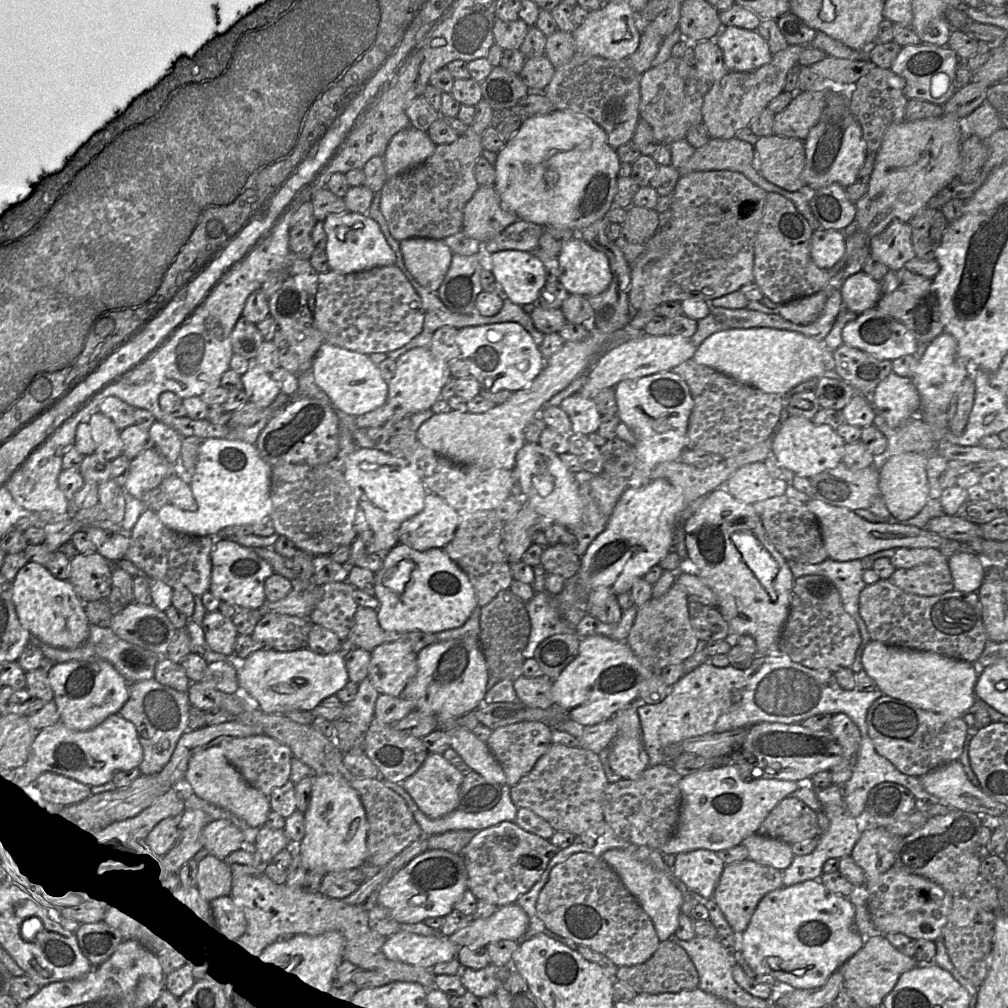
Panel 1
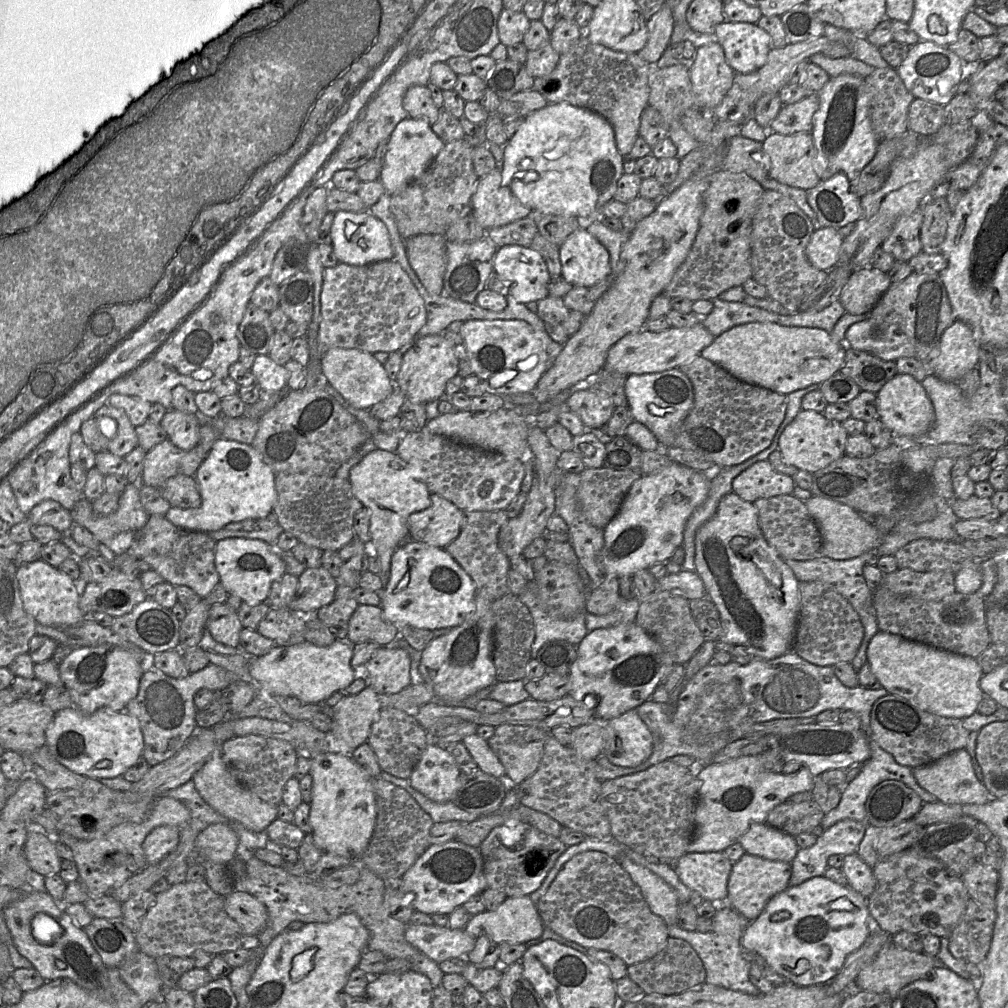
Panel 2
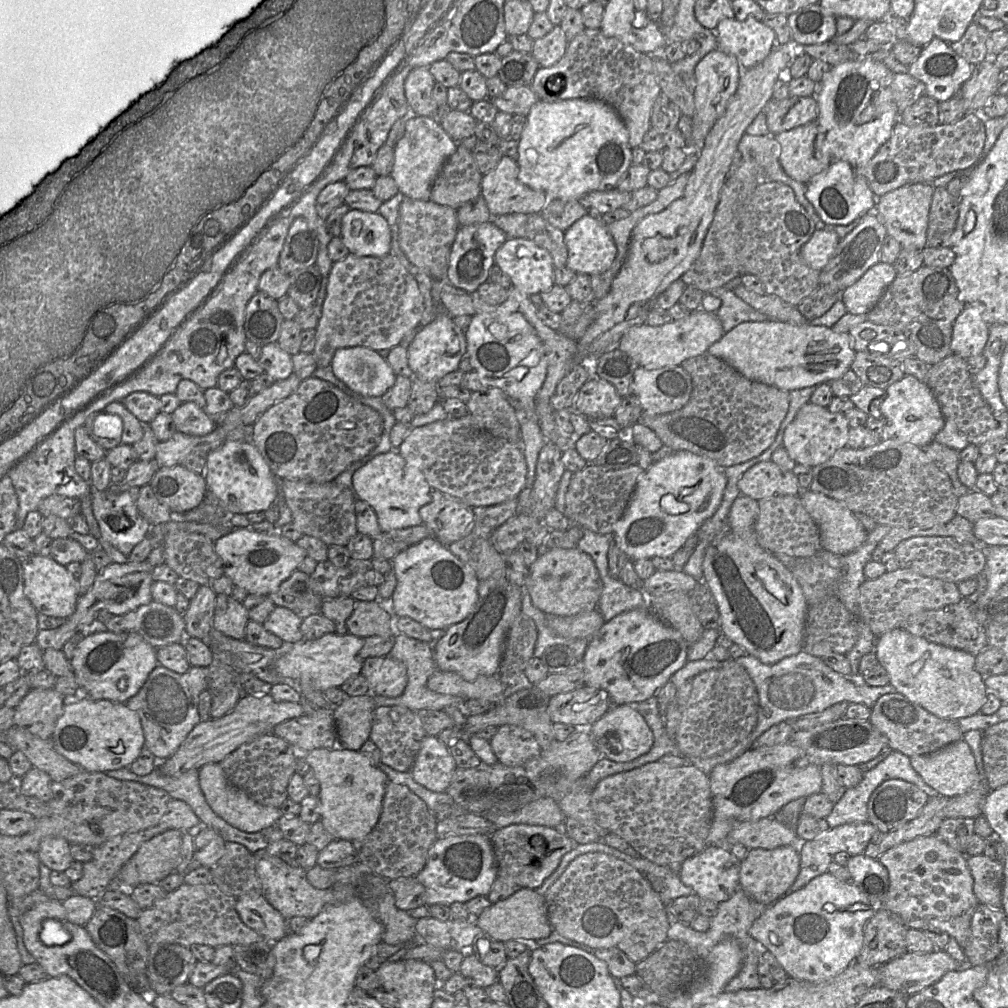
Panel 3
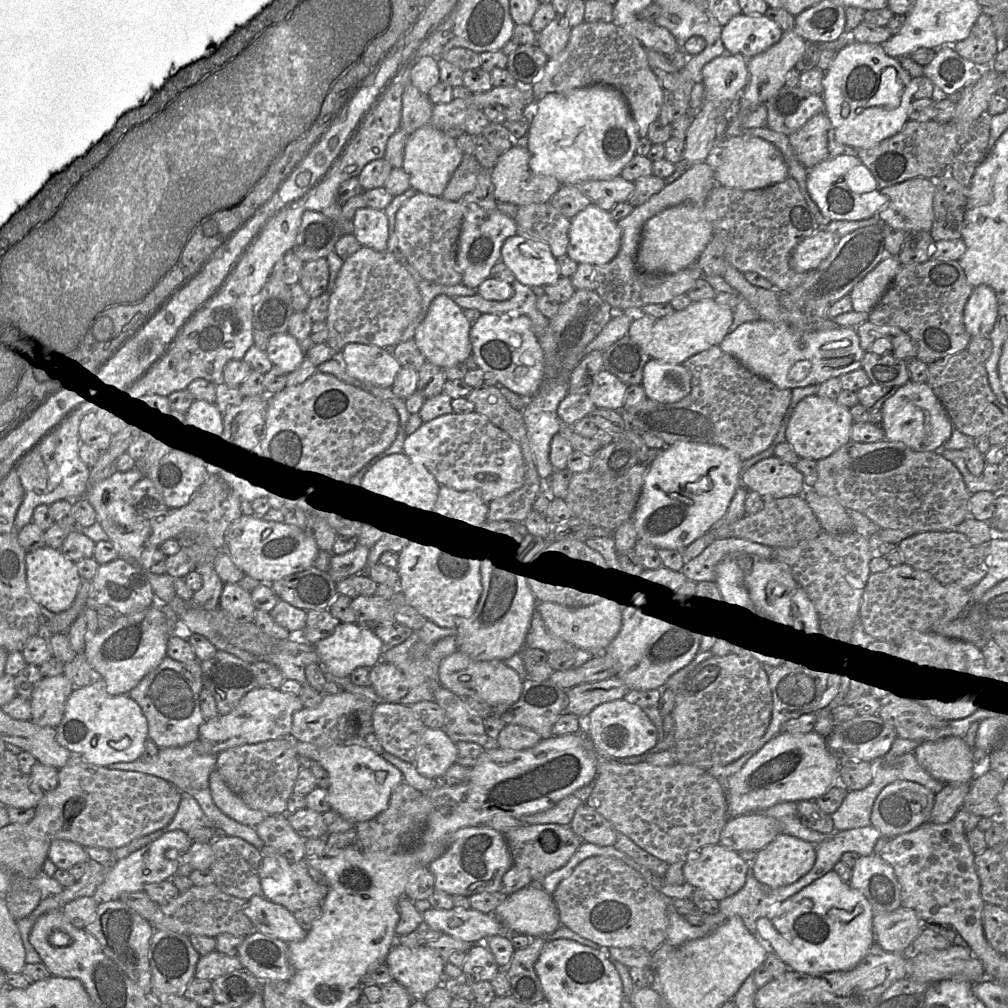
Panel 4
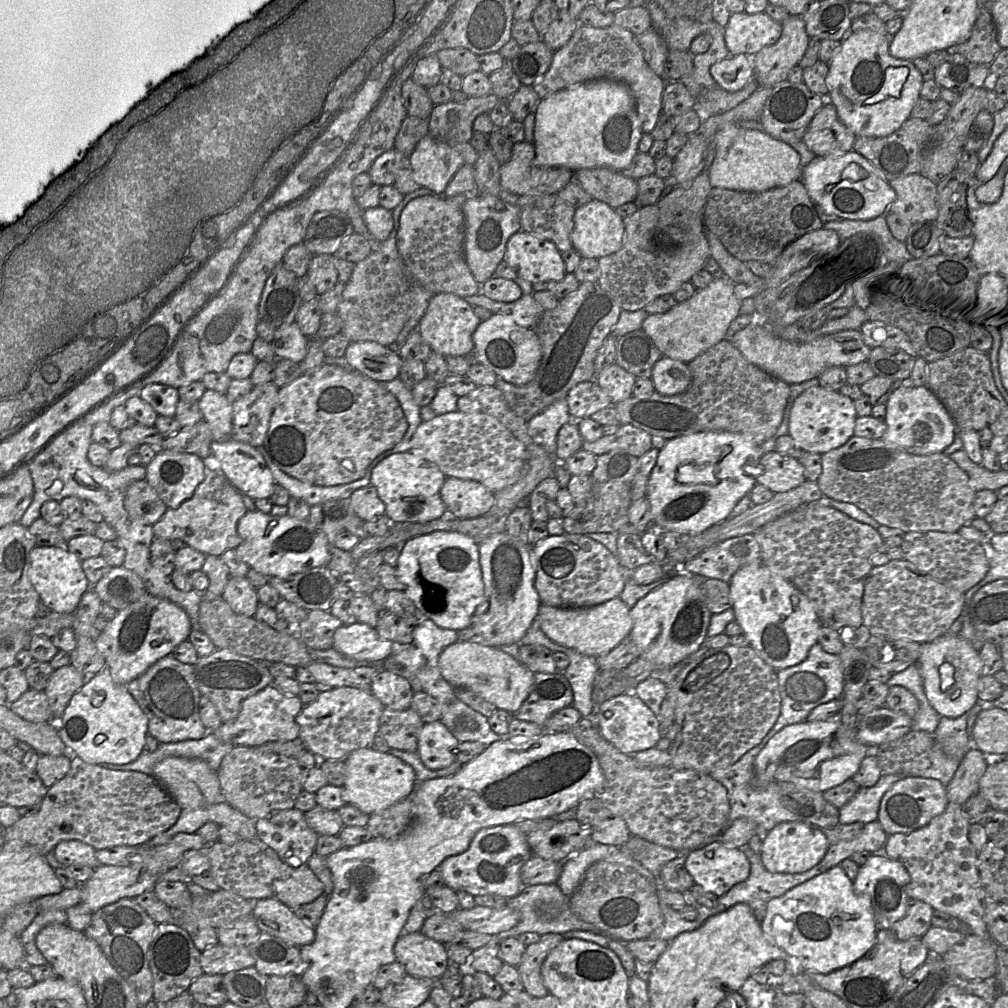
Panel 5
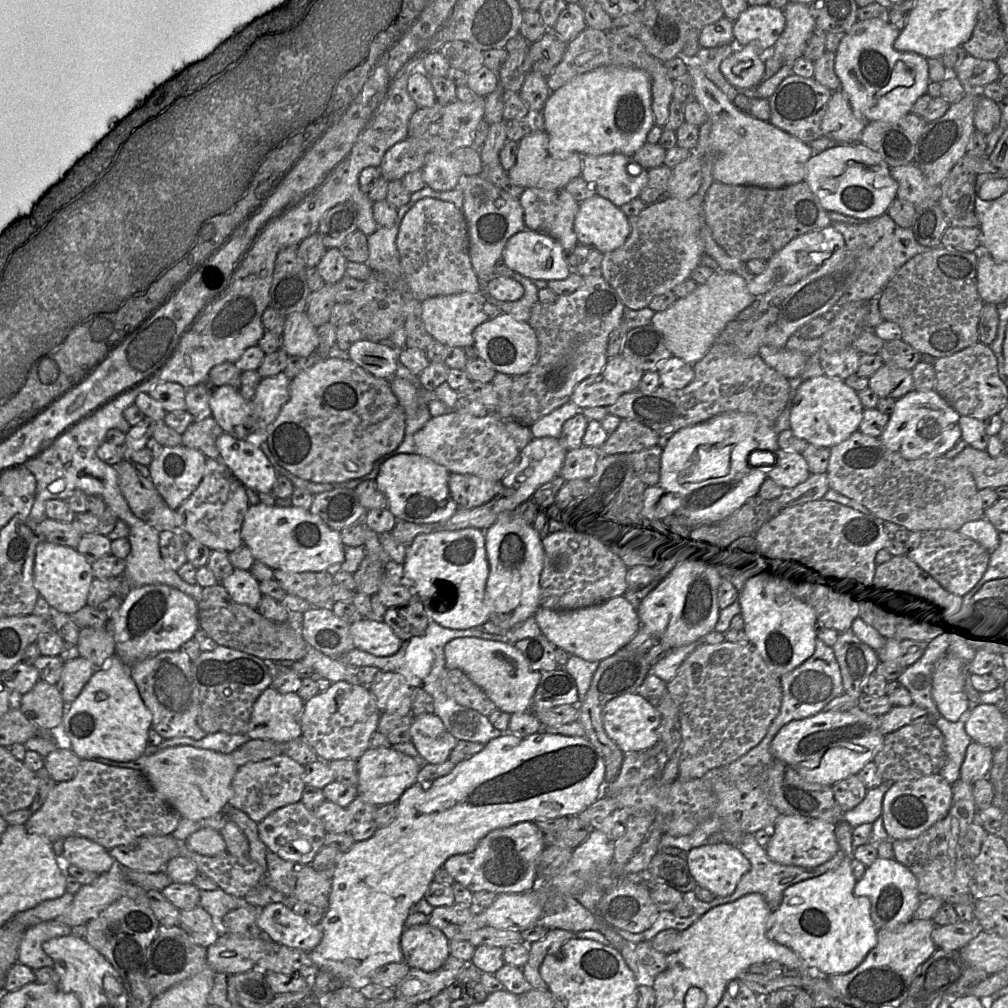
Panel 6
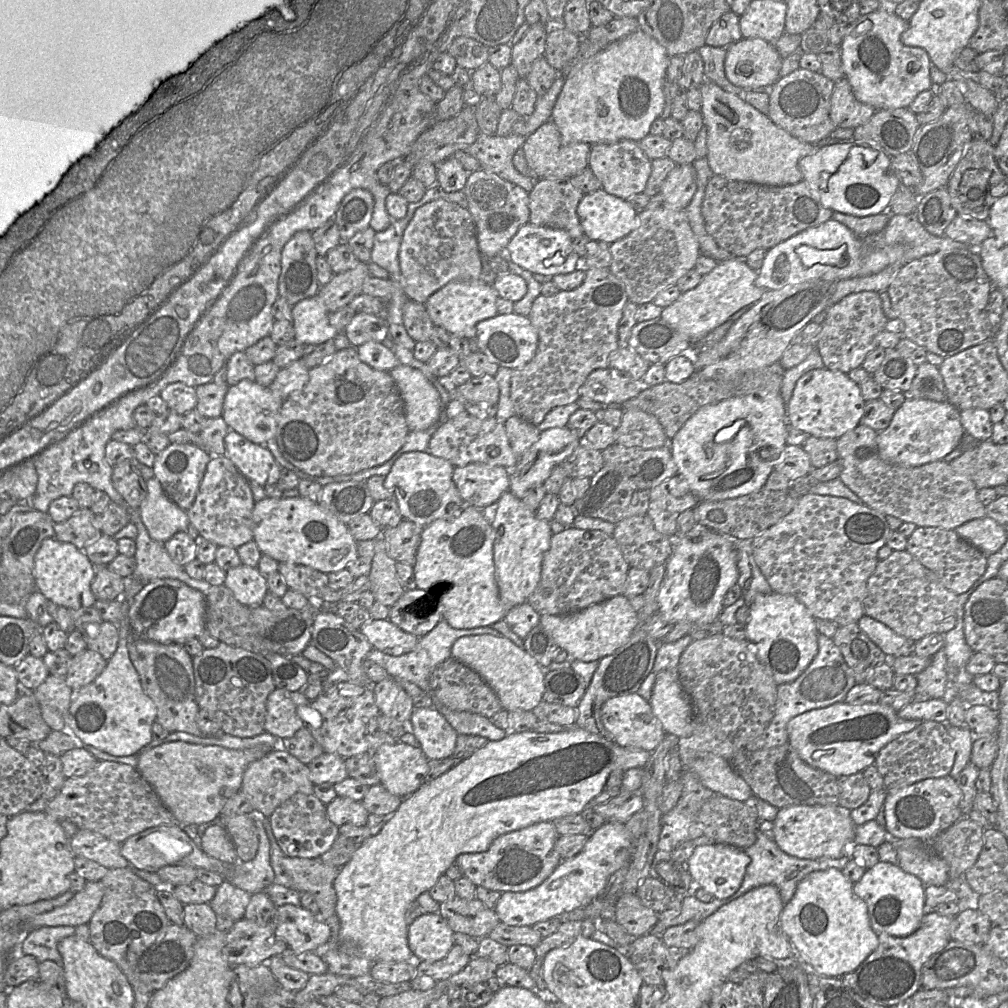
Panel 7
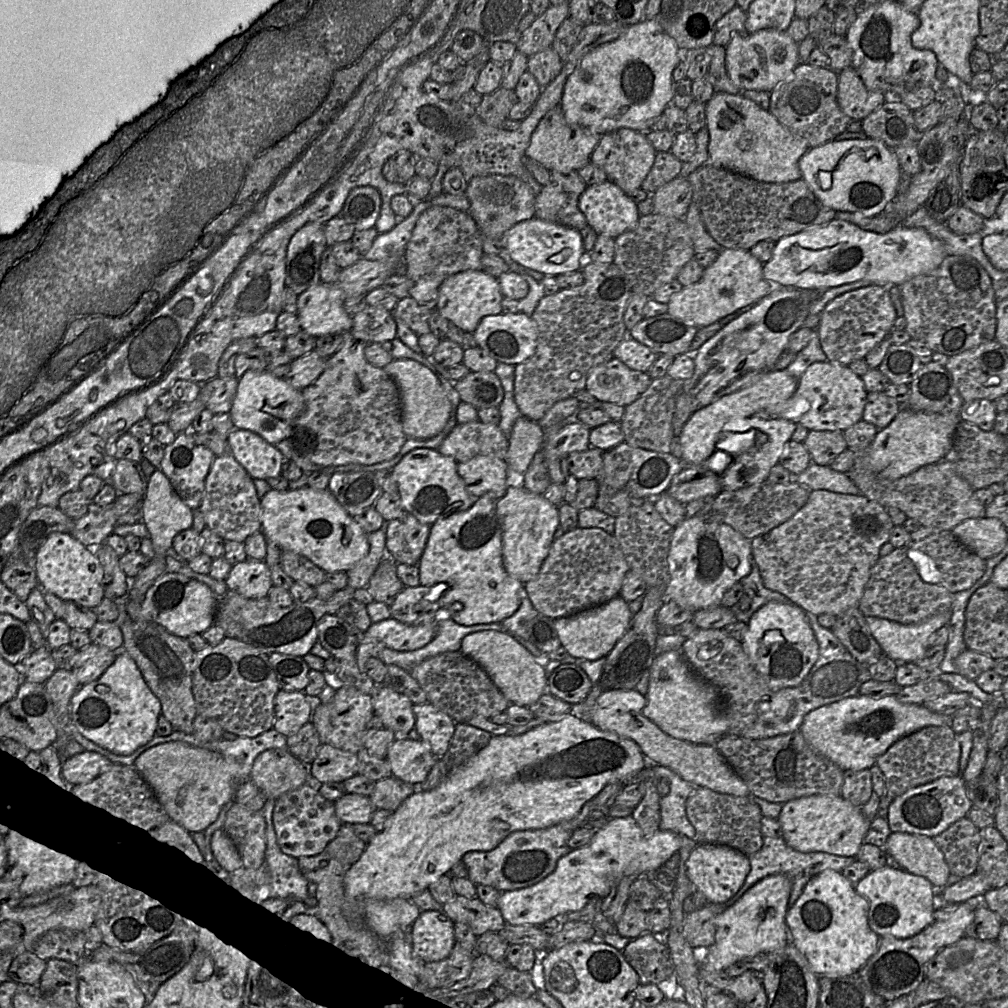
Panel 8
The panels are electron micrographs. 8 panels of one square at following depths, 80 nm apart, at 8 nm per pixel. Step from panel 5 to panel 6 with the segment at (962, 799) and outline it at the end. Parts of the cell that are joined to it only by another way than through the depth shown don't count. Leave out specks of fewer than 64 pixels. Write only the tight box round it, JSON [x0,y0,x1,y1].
[960,741,994,785]

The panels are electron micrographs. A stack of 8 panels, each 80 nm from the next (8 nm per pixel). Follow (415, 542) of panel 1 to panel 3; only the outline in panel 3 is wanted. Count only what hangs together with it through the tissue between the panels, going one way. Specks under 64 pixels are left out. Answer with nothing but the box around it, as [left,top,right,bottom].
[419,490,474,546]

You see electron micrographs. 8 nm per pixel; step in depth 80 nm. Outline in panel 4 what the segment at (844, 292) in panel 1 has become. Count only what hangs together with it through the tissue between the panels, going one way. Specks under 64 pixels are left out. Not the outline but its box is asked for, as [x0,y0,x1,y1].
[849,259,899,314]

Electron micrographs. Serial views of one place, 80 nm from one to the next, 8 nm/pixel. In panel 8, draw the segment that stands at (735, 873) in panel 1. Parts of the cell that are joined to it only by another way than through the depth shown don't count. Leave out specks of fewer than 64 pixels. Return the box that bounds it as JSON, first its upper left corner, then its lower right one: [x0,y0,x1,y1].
[777,794,872,857]

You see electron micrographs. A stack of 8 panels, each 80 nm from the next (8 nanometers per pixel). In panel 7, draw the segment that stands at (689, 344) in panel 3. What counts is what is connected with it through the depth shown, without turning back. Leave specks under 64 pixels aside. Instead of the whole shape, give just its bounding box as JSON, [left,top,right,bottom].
[660,257,765,345]

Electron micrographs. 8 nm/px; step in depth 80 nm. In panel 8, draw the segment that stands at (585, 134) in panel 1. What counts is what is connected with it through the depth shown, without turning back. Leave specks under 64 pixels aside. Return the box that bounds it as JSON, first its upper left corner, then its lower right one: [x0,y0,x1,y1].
[560,20,682,135]

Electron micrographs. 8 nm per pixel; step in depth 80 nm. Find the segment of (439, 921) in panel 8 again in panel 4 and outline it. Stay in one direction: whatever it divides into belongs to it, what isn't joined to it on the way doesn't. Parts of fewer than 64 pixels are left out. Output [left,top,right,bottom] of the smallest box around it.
[384,946,445,1001]

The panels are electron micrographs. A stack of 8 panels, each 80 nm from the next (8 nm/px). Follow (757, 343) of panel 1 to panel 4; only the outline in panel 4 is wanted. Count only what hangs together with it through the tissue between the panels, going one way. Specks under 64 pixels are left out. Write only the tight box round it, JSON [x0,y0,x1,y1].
[716,321,865,390]

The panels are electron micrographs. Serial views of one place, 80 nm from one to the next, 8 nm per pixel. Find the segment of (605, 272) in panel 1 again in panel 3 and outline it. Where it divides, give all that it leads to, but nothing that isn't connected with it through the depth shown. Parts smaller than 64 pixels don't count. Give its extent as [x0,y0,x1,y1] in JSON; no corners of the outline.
[564,213,617,276]

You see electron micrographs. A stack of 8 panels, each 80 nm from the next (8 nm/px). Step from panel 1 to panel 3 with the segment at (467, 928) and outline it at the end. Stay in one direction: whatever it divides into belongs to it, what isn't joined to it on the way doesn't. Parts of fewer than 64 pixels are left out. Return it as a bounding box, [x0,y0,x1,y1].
[473,888,553,941]

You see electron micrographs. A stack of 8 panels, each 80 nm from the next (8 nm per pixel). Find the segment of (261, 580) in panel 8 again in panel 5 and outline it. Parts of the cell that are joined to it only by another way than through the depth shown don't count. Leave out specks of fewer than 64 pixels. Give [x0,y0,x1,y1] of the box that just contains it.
[222,577,259,617]

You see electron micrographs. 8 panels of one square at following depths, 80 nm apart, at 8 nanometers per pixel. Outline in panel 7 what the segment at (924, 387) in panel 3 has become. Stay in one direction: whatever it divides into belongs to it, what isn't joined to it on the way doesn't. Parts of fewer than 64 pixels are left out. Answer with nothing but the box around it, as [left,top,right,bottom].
[877,399,964,466]

